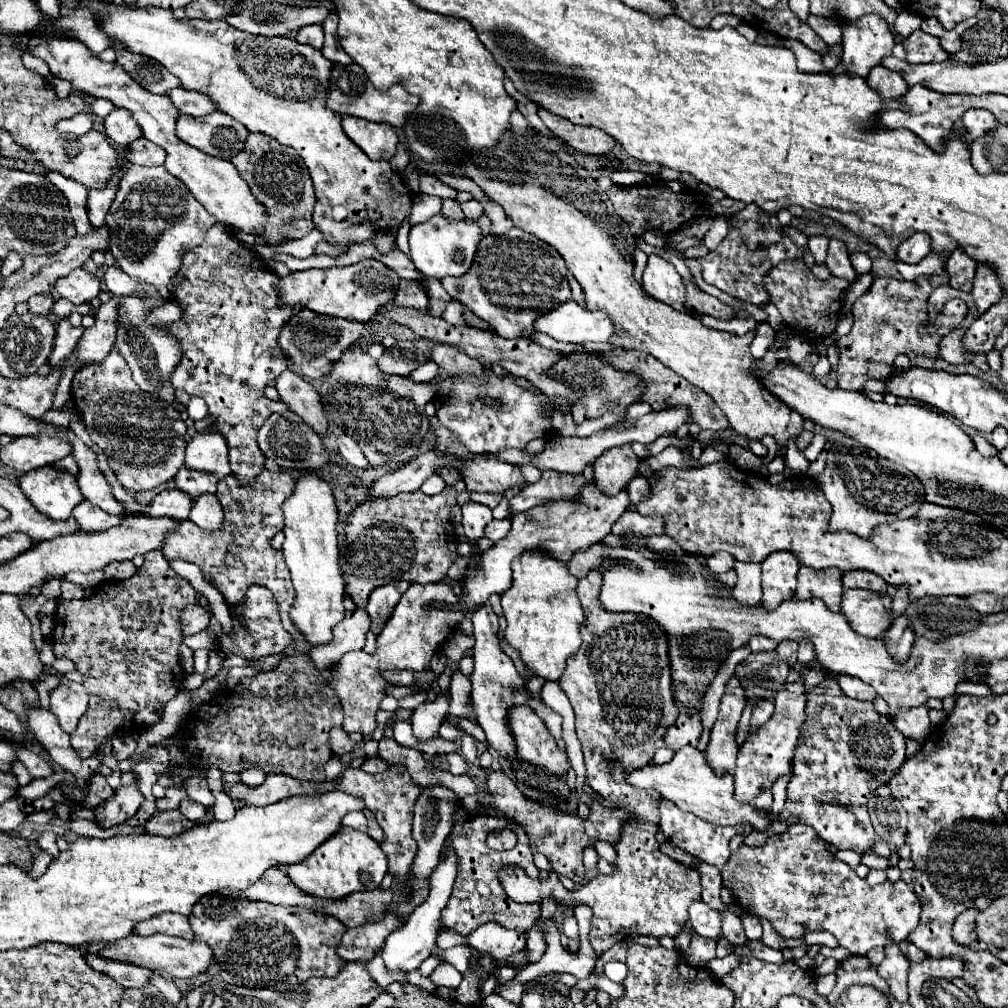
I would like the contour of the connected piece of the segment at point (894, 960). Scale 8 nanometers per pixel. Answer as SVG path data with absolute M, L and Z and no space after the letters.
M887 943L885 959L881 963L881 977L889 983L891 995L901 1003L907 999L907 971L909 971L909 961L901 953L899 945Z

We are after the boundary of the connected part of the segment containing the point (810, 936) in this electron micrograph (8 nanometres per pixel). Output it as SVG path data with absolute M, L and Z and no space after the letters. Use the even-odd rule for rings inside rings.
M811 931L811 933L805 933L801 939L803 939L807 945L815 945L815 943L821 943L821 945L827 945L827 947L831 947L831 949L839 947L837 939L833 939L829 933L823 933L823 931Z

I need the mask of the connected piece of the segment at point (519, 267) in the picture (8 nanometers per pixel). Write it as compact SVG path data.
M513 227L511 235L491 237L491 247L481 243L477 253L467 275L447 277L441 283L453 299L483 319L499 337L519 339L523 331L533 331L533 319L537 319L537 315L551 311L571 297L565 261L535 235Z

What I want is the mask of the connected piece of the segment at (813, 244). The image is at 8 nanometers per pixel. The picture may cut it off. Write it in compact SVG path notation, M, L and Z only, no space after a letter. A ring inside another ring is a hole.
M815 235L809 239L809 251L815 257L815 263L823 263L825 261L825 251L827 251L829 239L825 235Z

